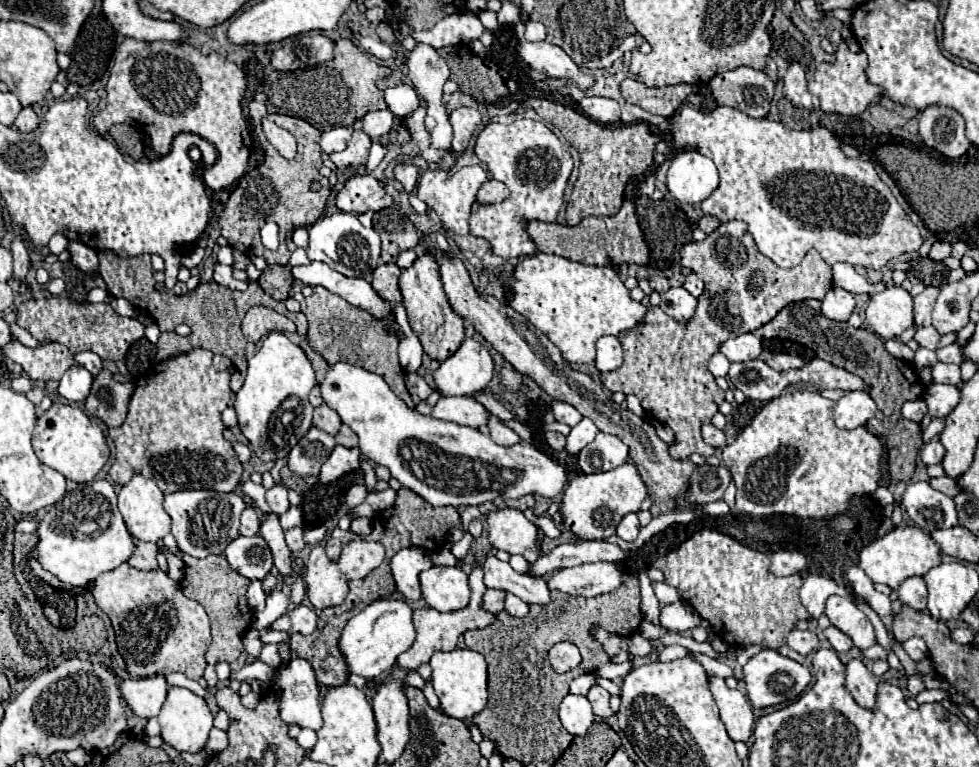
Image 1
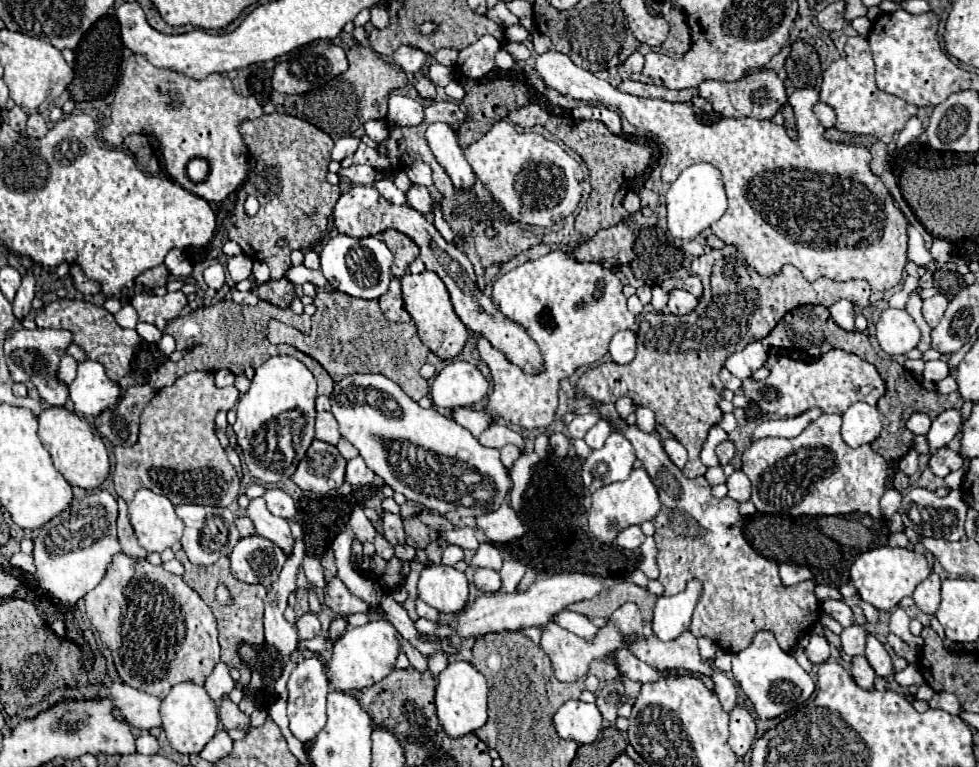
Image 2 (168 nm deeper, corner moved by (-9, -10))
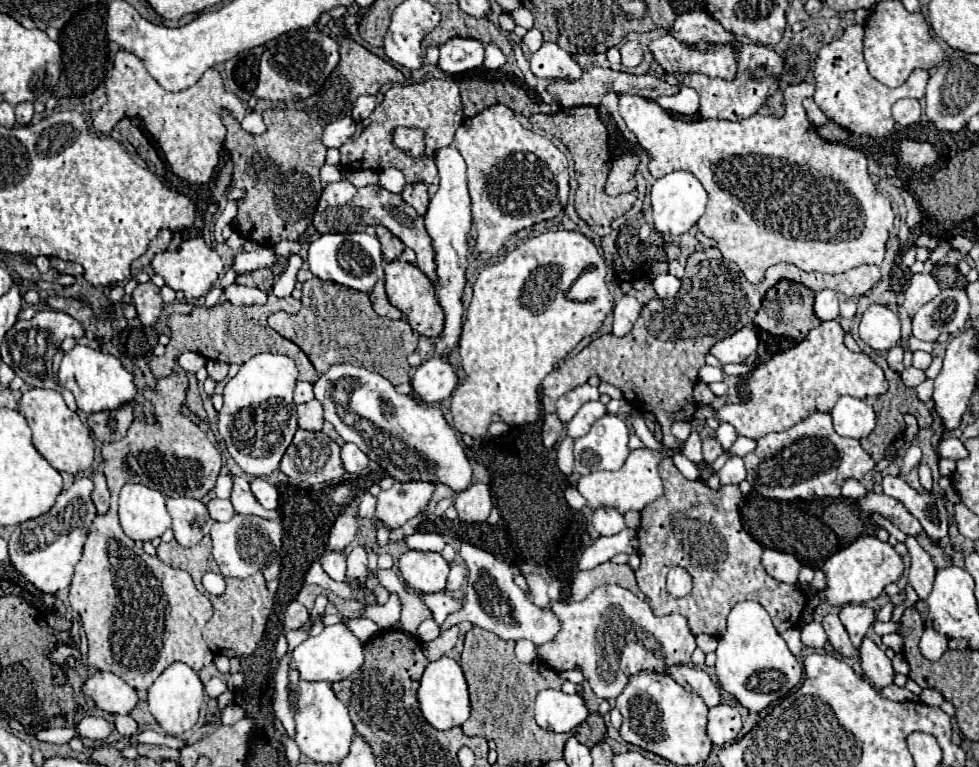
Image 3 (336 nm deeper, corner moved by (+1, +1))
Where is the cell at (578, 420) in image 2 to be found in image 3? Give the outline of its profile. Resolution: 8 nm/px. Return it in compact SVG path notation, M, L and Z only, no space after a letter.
M589 383L579 385L557 399L557 415L563 423L569 423L583 403L595 401L595 399L599 399L599 391L595 385L589 385Z

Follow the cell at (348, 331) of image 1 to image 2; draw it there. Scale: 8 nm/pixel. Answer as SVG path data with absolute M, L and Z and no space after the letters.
M329 288L317 290L315 306L317 312L311 316L311 334L305 335L279 320L269 320L267 340L271 344L291 344L297 350L309 354L329 372L329 376L335 382L355 372L383 374L397 382L403 388L403 392L415 402L429 394L429 384L419 374L421 366L427 362L429 348L419 340L413 322L389 322L383 316L377 300L353 298L345 292Z

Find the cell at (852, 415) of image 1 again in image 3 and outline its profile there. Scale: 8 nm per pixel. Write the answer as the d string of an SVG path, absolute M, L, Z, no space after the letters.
M841 397L831 411L835 431L841 437L863 439L875 429L875 411L857 397Z

